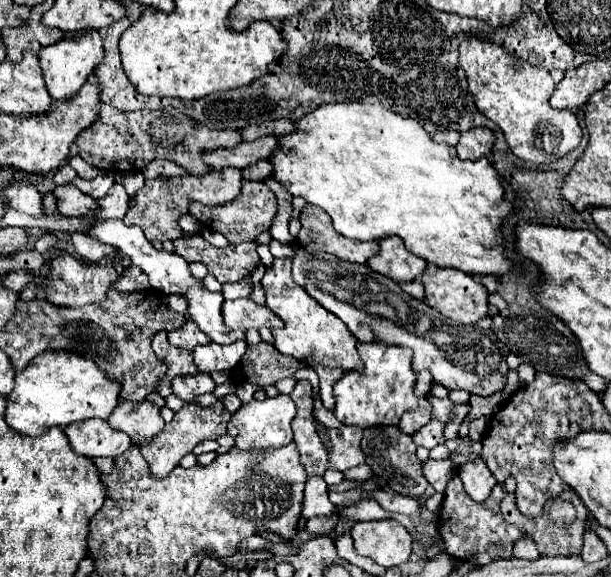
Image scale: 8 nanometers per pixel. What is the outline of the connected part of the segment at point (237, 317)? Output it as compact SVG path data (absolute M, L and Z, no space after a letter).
M239 298L239 300L225 300L223 308L223 322L231 330L249 330L249 328L277 328L283 326L281 318L277 318L267 306L255 304L249 298Z

